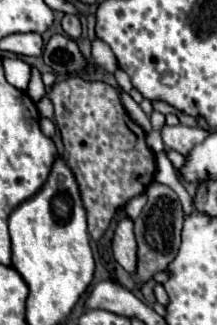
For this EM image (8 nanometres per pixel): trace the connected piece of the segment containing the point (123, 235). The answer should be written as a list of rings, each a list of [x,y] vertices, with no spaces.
[[[124,217],[114,233],[112,239],[112,249],[114,249],[114,257],[116,261],[130,273],[134,275],[136,263],[138,263],[138,249],[136,249],[136,241],[134,241],[134,231],[132,231],[132,219]]]

